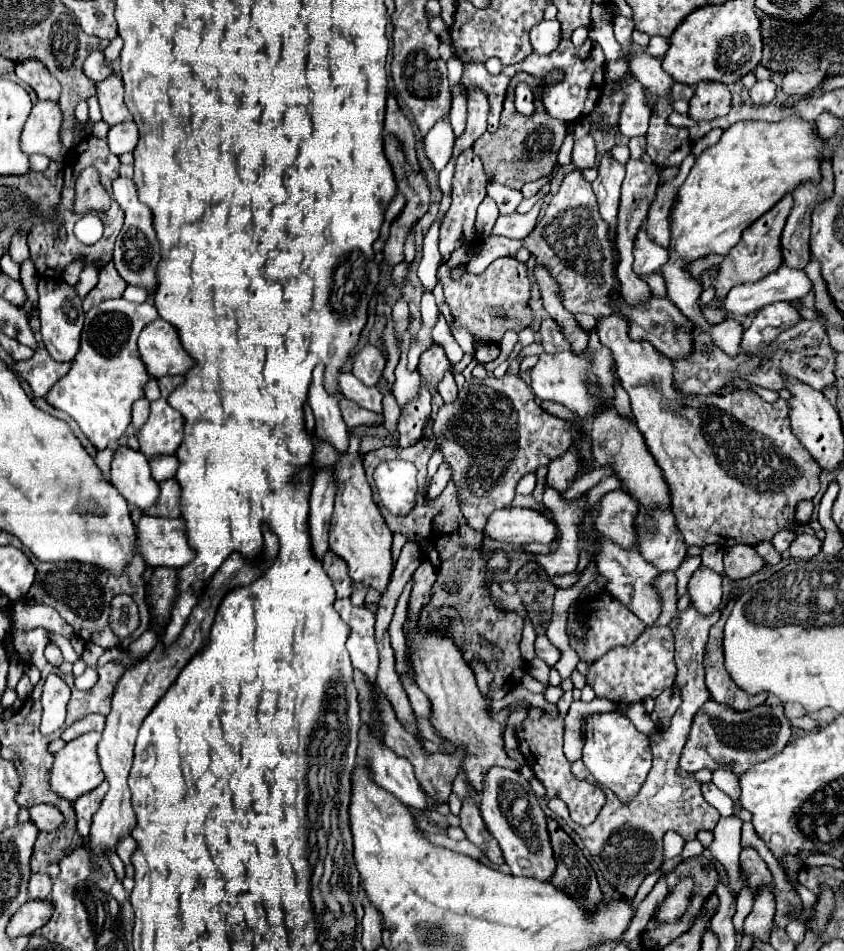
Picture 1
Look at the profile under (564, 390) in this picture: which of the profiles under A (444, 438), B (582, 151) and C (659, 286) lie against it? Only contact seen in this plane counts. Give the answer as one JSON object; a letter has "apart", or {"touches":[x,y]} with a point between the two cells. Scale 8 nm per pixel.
{"A":{"touches":[532,390]},"B":"apart","C":"apart"}

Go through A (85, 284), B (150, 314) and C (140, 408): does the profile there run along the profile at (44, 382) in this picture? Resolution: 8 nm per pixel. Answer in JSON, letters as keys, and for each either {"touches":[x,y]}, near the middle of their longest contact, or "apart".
{"A":"apart","B":{"touches":[58,380]},"C":"apart"}

